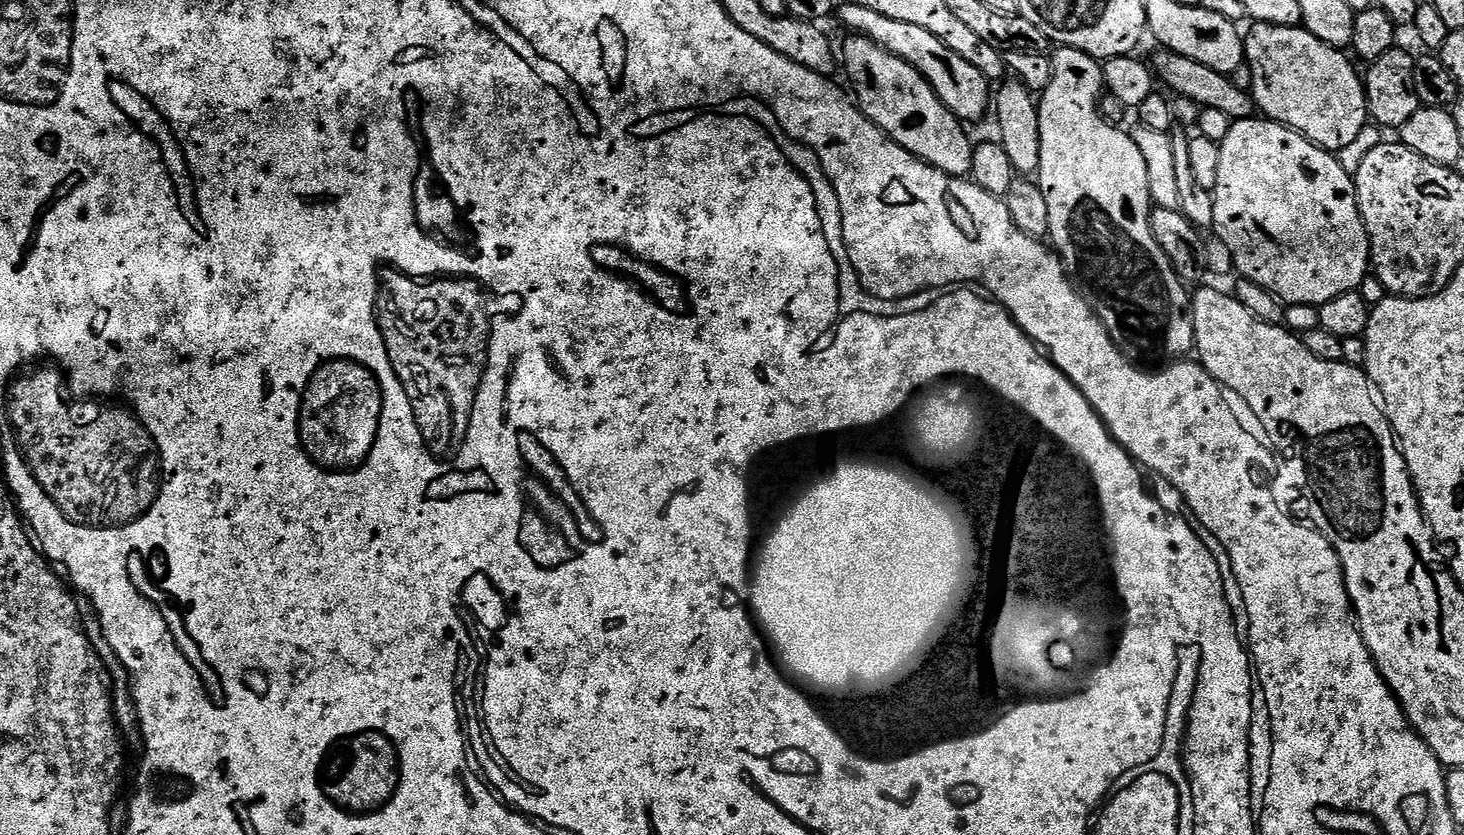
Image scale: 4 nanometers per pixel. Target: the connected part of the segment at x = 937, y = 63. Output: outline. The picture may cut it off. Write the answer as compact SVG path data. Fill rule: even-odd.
M855 2L848 4L841 3L838 8L838 17L849 29L849 33L857 36L864 36L867 40L872 40L878 46L882 46L890 54L902 58L938 94L938 98L951 110L961 122L968 120L980 120L990 112L990 92L988 88L990 81L978 70L978 66L970 66L966 58L954 54L946 42L934 38L930 30L922 30L922 26L910 26L910 22L897 22L895 18L886 18L878 14L878 10L866 10L866 6L858 6Z

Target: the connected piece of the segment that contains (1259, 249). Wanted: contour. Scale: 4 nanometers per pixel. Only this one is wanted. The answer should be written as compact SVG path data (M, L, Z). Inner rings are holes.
M1249 118L1233 123L1230 134L1219 144L1222 150L1222 162L1218 166L1218 186L1212 193L1214 198L1214 222L1212 228L1218 239L1230 250L1230 254L1236 263L1235 271L1245 280L1252 280L1258 286L1262 286L1267 292L1271 292L1277 300L1285 305L1290 304L1314 304L1322 305L1330 302L1330 298L1338 298L1347 292L1355 292L1360 283L1370 274L1370 261L1372 259L1372 247L1368 241L1368 231L1360 217L1360 207L1356 201L1356 182L1354 176L1342 168L1337 157L1325 148L1319 148L1317 144L1309 142L1302 133L1296 132L1285 124L1278 124L1275 120L1267 118Z

